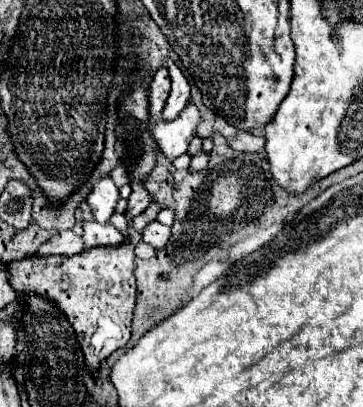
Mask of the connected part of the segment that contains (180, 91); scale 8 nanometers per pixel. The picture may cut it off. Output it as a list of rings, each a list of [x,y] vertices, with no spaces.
[[[171,59],[165,65],[171,75],[171,95],[163,109],[163,121],[173,121],[189,103],[189,83],[187,83],[185,75],[181,73],[181,69]]]

